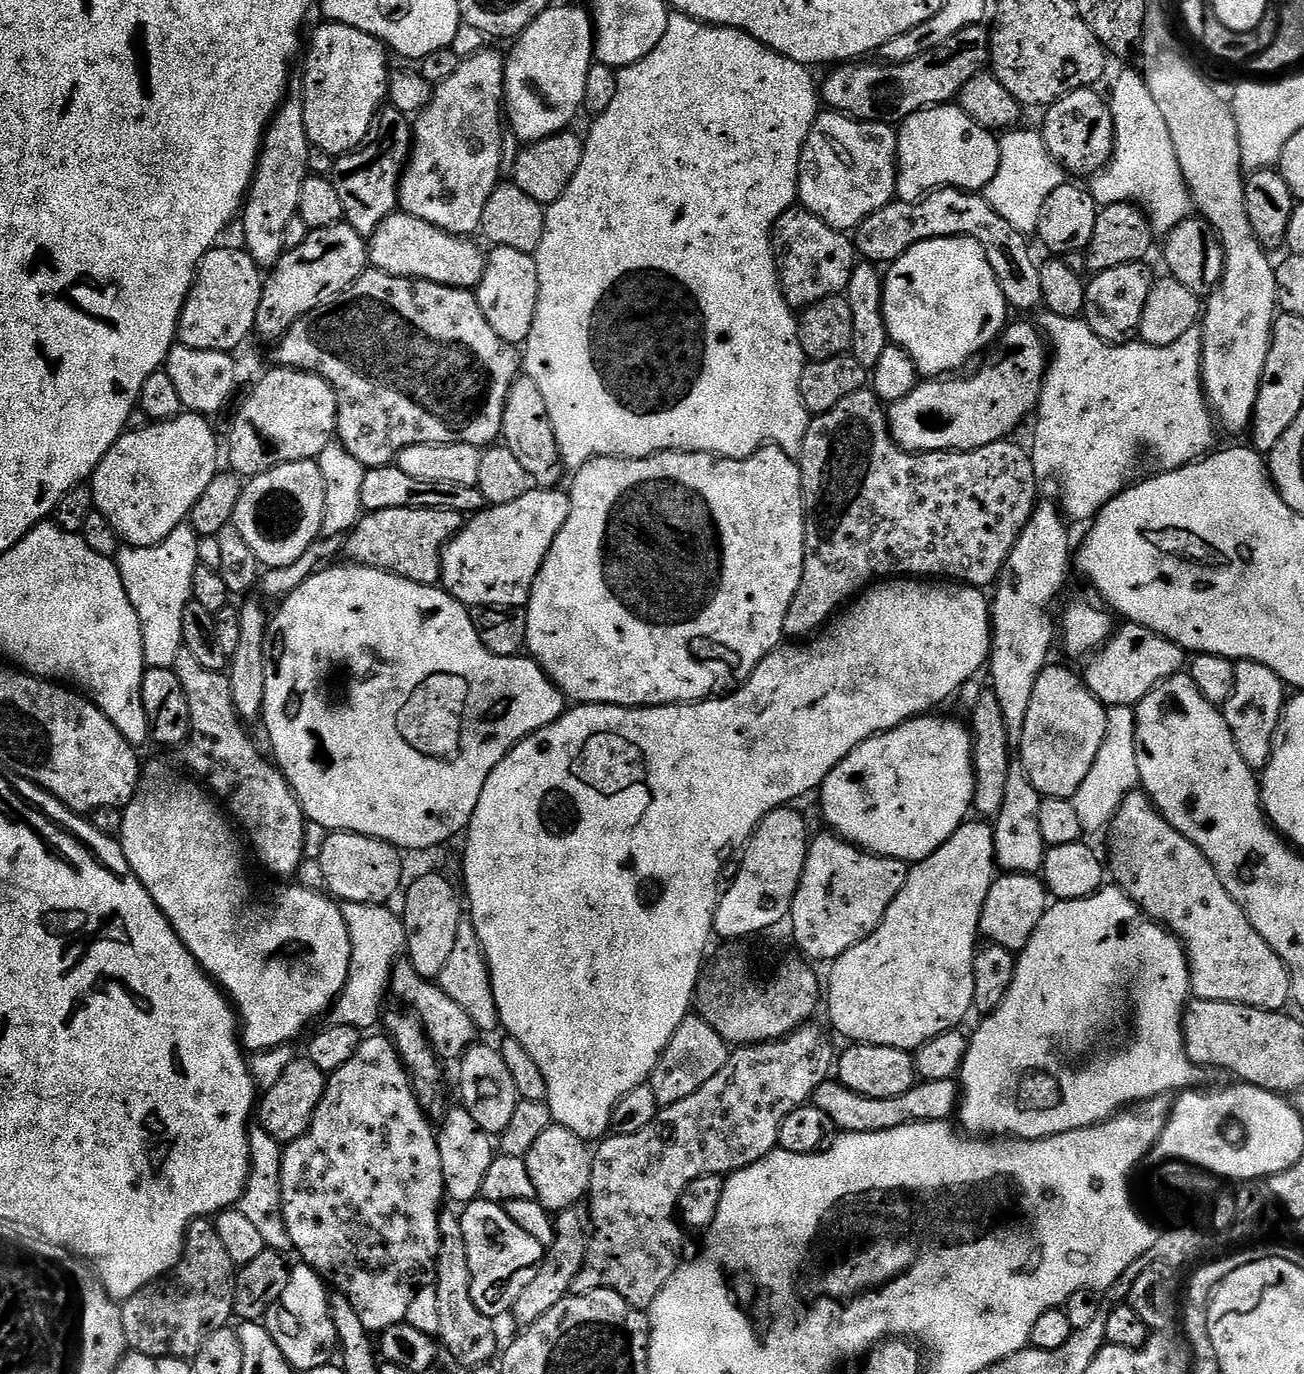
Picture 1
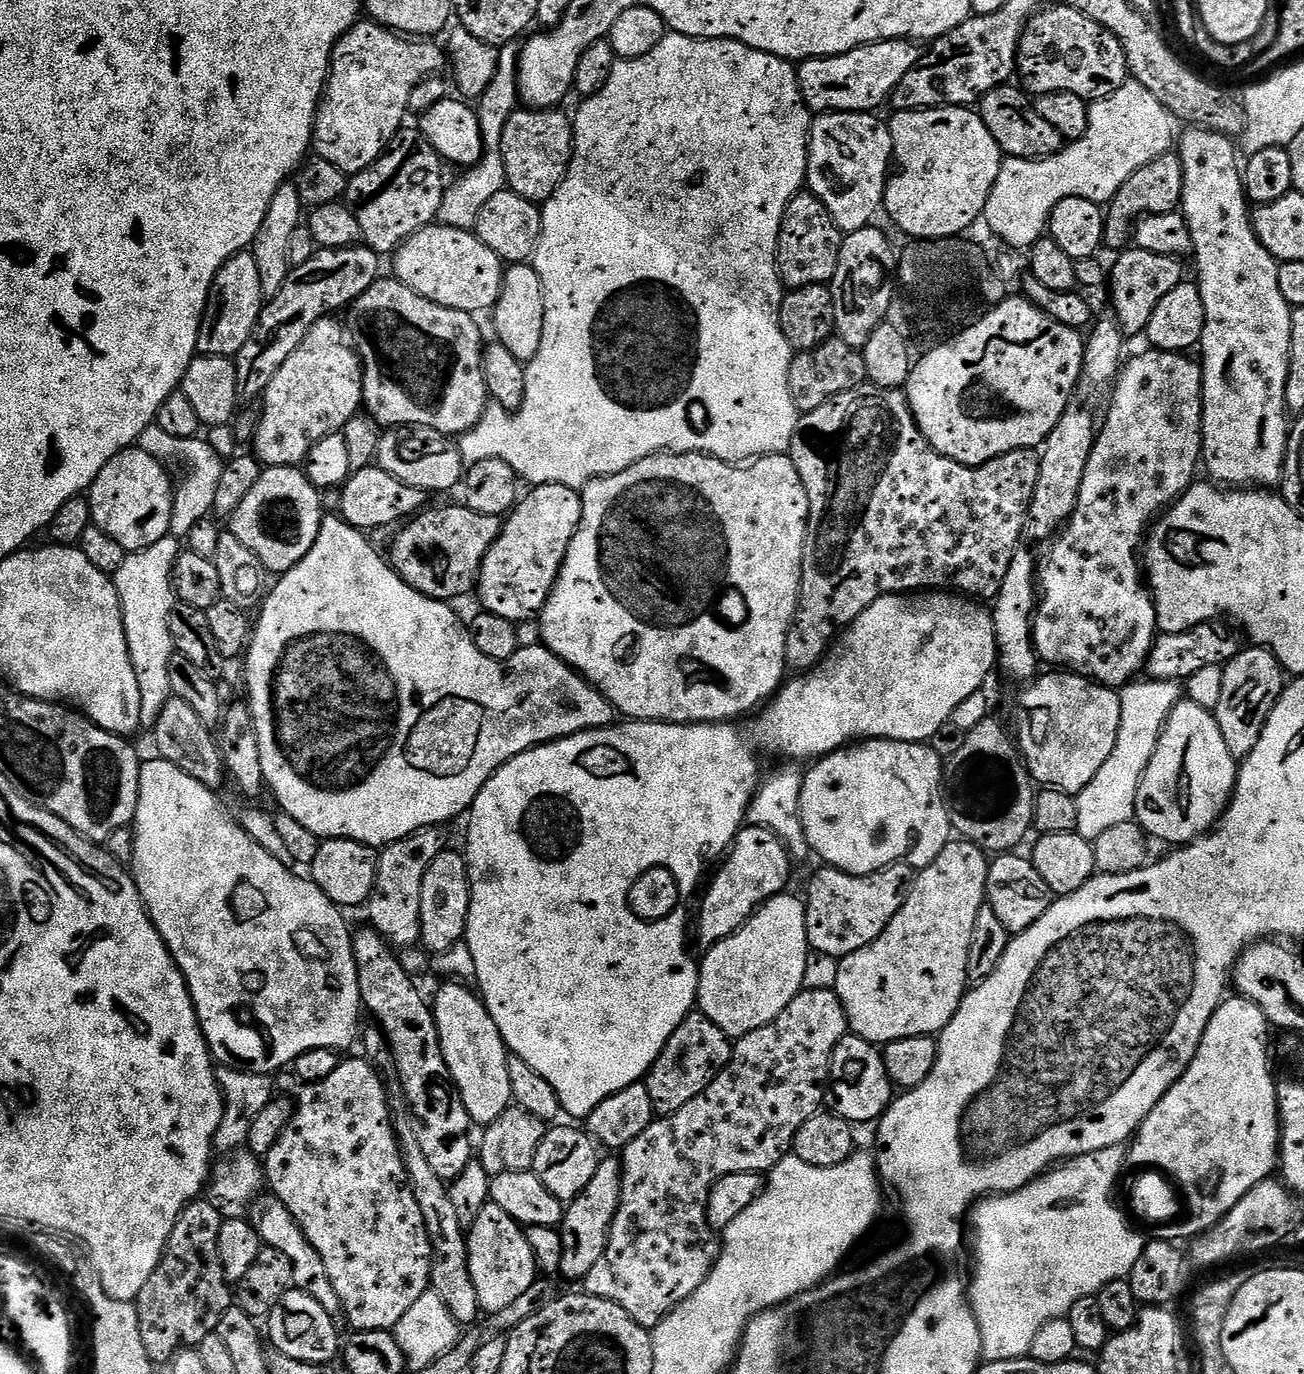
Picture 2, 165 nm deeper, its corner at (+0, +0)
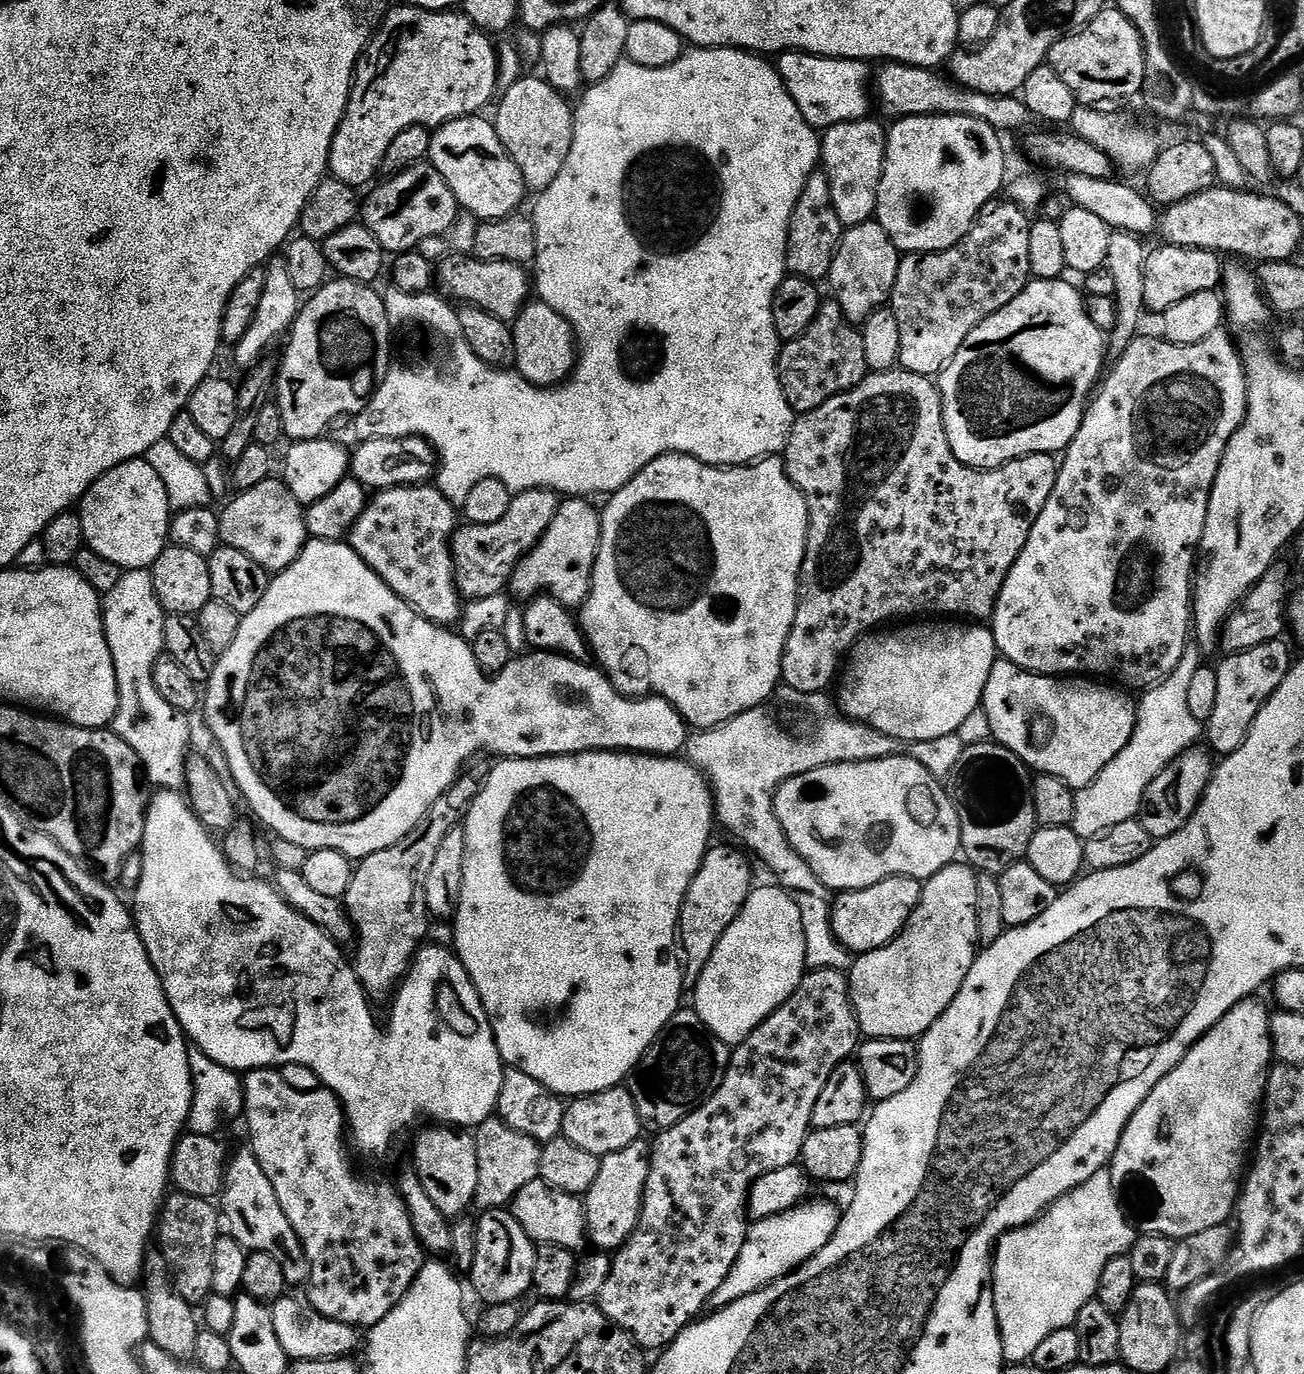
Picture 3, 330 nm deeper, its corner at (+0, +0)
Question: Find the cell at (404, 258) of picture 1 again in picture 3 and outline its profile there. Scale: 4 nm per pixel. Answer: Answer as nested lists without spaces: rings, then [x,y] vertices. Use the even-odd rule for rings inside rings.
[[[453,255],[439,261],[438,284],[439,282],[453,301],[477,304],[482,310],[494,314],[494,318],[509,322],[515,320],[530,299],[529,269],[514,262],[477,260],[473,255]]]

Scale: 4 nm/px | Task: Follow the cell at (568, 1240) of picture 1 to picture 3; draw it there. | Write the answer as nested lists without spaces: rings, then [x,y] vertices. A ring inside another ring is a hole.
[[[641,1138],[634,1141],[626,1150],[614,1150],[614,1154],[603,1157],[598,1170],[598,1178],[594,1178],[594,1186],[585,1192],[582,1199],[584,1201],[584,1213],[588,1219],[588,1235],[591,1243],[600,1250],[615,1250],[624,1245],[630,1238],[630,1234],[635,1230],[636,1223],[640,1220],[640,1205],[644,1203],[644,1191],[646,1190],[646,1180],[650,1174],[650,1144],[647,1139]]]

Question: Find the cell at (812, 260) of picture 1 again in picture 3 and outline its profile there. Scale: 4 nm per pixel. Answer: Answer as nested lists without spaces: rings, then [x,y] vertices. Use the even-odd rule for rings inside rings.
[[[817,170],[806,182],[798,198],[798,206],[794,206],[794,214],[790,218],[786,246],[787,271],[793,276],[801,276],[813,282],[823,281],[830,274],[830,266],[845,231],[846,225],[834,210],[828,175],[823,170]]]

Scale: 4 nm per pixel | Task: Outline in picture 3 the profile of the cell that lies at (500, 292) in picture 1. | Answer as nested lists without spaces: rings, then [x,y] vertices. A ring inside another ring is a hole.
[[[532,298],[511,321],[514,334],[515,371],[537,388],[550,388],[564,383],[572,375],[576,367],[578,345],[576,333],[571,324],[554,306],[550,306],[542,299]]]

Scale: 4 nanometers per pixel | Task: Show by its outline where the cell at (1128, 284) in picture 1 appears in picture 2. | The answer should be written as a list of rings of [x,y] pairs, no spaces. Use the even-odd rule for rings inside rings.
[[[1135,246],[1121,251],[1120,256],[1110,268],[1110,289],[1112,288],[1112,304],[1116,307],[1115,315],[1124,330],[1125,337],[1132,338],[1147,333],[1150,318],[1158,307],[1158,302],[1174,290],[1174,286],[1185,283],[1184,268],[1179,259],[1166,254],[1150,254],[1150,250],[1142,250]]]

